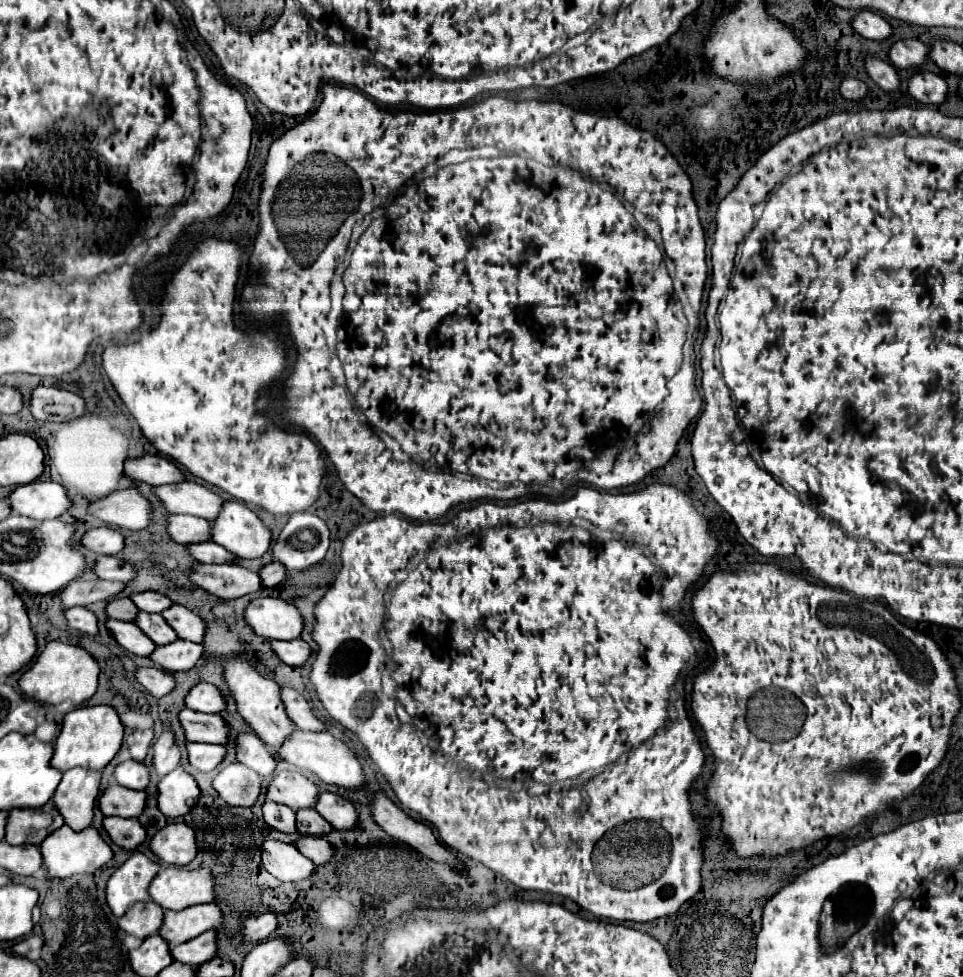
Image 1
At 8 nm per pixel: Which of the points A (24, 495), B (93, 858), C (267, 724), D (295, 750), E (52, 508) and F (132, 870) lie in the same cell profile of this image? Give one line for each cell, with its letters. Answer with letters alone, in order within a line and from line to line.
A E
B
C
D
F

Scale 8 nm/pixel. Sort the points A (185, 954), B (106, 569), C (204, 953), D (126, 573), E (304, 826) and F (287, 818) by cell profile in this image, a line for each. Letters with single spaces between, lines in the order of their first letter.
A C
B D
E
F

